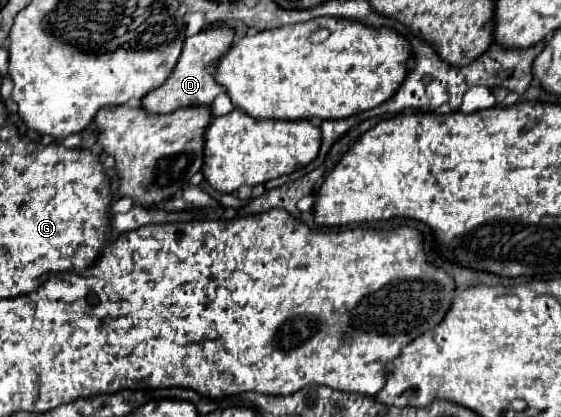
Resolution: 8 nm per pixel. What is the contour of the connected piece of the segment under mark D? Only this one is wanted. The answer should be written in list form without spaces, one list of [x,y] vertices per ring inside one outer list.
[[[209,28],[209,30],[203,30],[203,32],[187,38],[183,44],[183,52],[177,60],[177,66],[173,68],[169,78],[157,90],[149,92],[141,100],[141,108],[145,112],[167,114],[167,112],[175,112],[175,110],[187,108],[187,106],[209,106],[215,100],[215,96],[225,92],[225,88],[221,84],[217,84],[211,74],[215,72],[217,60],[231,46],[233,38],[235,38],[235,34],[229,28]]]

